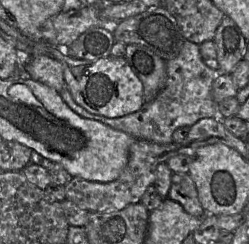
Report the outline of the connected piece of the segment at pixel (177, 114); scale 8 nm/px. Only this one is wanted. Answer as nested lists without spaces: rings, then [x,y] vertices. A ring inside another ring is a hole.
[[[188,40],[184,41],[179,54],[174,59],[166,61],[166,72],[165,86],[153,101],[146,102],[137,112],[118,118],[107,118],[90,113],[74,100],[66,87],[60,91],[60,94],[64,102],[83,118],[102,122],[113,129],[128,133],[135,139],[170,144],[173,142],[173,132],[176,129],[190,127],[202,118],[218,117],[217,103],[213,100],[213,82],[223,72],[208,67],[202,59],[199,45]]]

